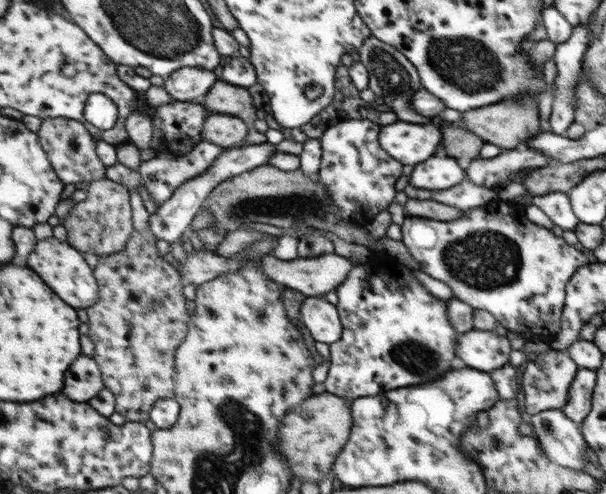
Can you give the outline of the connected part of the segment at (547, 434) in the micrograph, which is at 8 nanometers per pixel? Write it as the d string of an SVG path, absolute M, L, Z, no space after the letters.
M547 409L530 416L532 435L556 465L583 471L587 462L583 435L562 410Z

